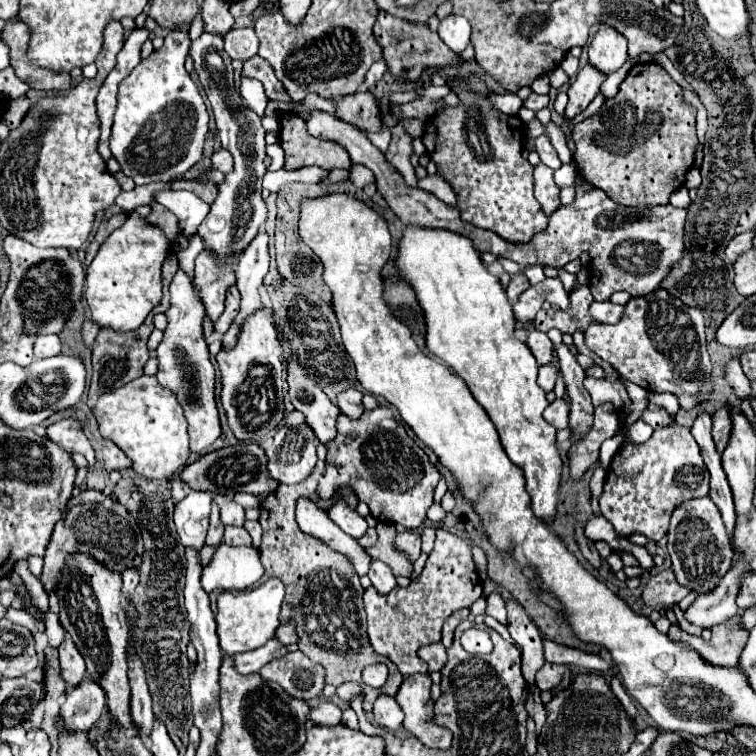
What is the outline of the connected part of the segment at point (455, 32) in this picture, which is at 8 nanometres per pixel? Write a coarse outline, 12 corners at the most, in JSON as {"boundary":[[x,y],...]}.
{"boundary":[[462,15],[440,21],[438,35],[454,53],[470,41],[470,23]]}

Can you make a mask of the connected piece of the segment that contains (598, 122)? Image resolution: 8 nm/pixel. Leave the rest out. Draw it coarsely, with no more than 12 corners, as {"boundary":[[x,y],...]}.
{"boundary":[[656,63],[574,127],[578,177],[666,205],[694,163],[696,109]]}

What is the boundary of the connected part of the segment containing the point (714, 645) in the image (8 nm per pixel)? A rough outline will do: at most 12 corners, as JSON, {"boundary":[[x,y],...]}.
{"boundary":[[740,617],[712,629],[710,643],[672,624],[668,637],[706,663],[734,667],[748,631]]}

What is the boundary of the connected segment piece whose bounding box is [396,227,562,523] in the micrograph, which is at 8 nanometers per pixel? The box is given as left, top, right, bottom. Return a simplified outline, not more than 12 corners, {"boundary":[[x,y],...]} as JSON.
{"boundary":[[406,227],[426,347],[466,381],[556,519],[538,363],[470,239]]}

